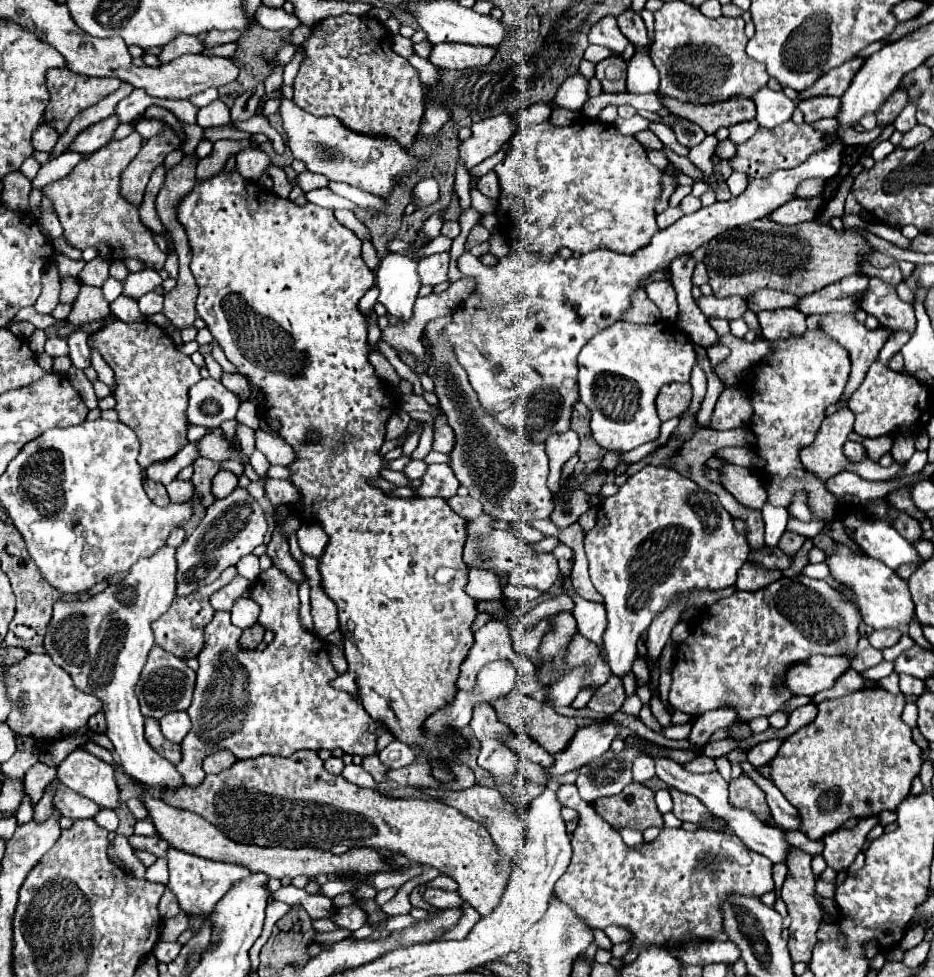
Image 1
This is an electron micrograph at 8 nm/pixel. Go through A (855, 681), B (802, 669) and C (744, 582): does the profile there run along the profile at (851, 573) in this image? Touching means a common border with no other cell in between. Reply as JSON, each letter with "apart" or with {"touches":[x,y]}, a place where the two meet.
{"A":"apart","B":"apart","C":"apart"}

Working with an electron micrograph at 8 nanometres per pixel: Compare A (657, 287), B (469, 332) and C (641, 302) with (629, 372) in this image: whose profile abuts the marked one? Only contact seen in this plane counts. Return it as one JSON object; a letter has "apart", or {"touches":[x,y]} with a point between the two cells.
{"A":{"touches":[668,320]},"B":{"touches":[580,351]},"C":{"touches":[640,323]}}

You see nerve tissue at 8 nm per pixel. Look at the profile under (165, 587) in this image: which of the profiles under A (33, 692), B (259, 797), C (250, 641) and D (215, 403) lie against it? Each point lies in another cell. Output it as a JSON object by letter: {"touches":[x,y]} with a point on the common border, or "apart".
{"A":{"touches":[73,680]},"B":{"touches":[173,789]},"C":"apart","D":"apart"}

